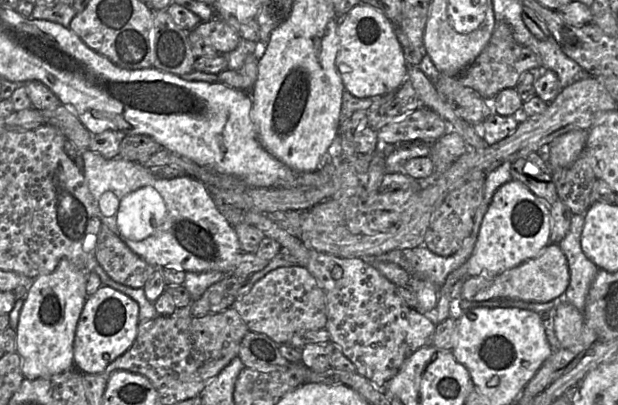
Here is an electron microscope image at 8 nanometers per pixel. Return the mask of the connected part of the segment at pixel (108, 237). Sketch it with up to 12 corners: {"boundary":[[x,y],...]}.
{"boundary":[[104,224],[95,255],[111,279],[143,288],[157,268]]}

